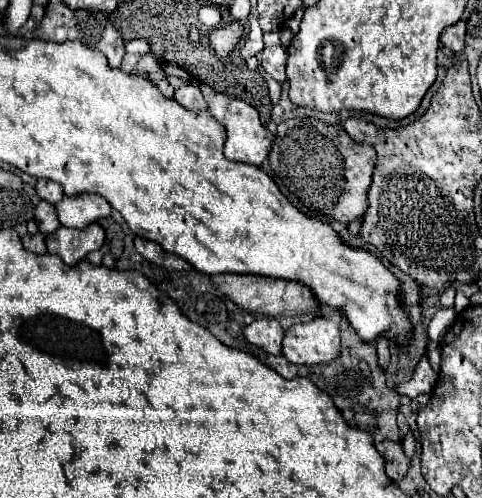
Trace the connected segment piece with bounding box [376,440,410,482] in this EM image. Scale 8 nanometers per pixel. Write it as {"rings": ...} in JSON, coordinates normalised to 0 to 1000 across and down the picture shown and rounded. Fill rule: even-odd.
{"rings":[[[788,888],[780,892],[780,904],[801,920],[801,952],[826,968],[851,940],[851,920],[834,904],[834,888]]]}

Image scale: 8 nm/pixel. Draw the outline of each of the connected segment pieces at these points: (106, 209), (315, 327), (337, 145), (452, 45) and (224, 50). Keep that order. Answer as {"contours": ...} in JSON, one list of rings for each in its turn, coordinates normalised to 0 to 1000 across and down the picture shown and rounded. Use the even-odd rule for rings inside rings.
{"contours":[[[[170,390],[170,394],[133,394],[116,410],[116,430],[129,454],[137,458],[178,458],[183,450],[220,438],[232,426],[228,410],[212,394]]],[[[701,627],[622,647],[589,667],[585,711],[610,731],[685,727],[705,707],[705,643]]],[[[660,237],[589,241],[577,249],[556,325],[585,390],[631,430],[685,434],[710,450],[755,434],[780,305],[759,285],[739,289],[705,249],[689,253]]],[[[954,40],[946,48],[938,48],[934,56],[921,60],[917,68],[917,88],[934,100],[942,100],[946,108],[954,108],[963,100],[963,72],[967,72],[967,44]]],[[[469,44],[456,56],[436,60],[427,68],[427,84],[456,120],[469,122],[481,108],[481,100],[490,96],[490,88],[498,84],[502,68],[506,68],[506,56],[498,44]]]]}

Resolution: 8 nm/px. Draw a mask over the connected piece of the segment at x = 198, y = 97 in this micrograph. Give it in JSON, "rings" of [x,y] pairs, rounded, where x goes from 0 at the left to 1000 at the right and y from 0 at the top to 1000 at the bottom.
{"rings":[[[378,169],[361,181],[361,201],[373,205],[390,221],[423,221],[427,205],[419,197],[419,185],[402,169]]]}

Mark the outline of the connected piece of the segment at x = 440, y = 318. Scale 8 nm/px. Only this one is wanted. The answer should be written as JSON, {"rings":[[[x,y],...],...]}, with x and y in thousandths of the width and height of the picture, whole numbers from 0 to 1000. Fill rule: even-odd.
{"rings":[[[913,618],[913,622],[900,631],[900,639],[892,643],[892,651],[888,651],[888,675],[892,675],[892,683],[913,687],[917,671],[925,671],[925,663],[929,663],[934,651],[942,647],[942,639],[946,639],[942,618]]]}

